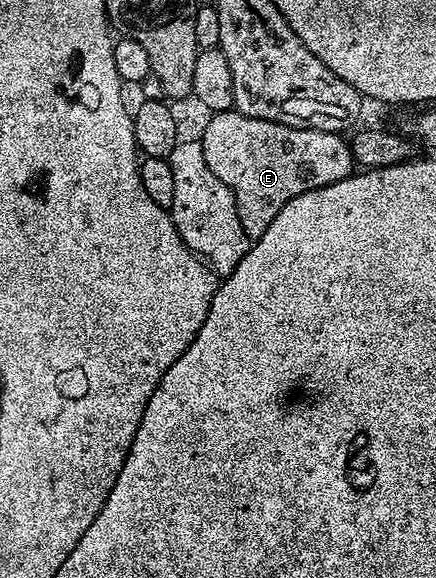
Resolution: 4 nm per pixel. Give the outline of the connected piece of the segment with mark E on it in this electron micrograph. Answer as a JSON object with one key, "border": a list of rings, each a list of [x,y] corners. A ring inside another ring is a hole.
{"border":[[[234,109],[214,112],[201,142],[206,165],[209,165],[214,176],[232,191],[241,228],[251,241],[259,239],[261,233],[269,229],[273,217],[277,217],[277,213],[281,213],[281,209],[285,209],[285,205],[293,201],[293,197],[301,197],[301,193],[309,193],[325,185],[333,185],[352,175],[357,167],[354,157],[351,156],[351,144],[342,134],[261,121]]]}

